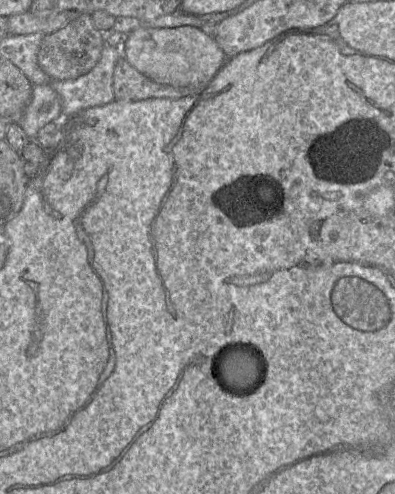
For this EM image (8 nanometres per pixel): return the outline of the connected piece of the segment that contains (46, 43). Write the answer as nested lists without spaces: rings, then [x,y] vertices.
[[[83,14],[56,32],[45,35],[38,51],[38,64],[44,73],[54,79],[76,79],[87,74],[98,63],[105,36],[95,27],[92,15]]]

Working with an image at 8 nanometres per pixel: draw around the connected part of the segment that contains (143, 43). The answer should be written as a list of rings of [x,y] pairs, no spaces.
[[[142,25],[129,33],[123,56],[151,80],[174,87],[205,89],[228,59],[214,38],[200,28],[152,28]]]

